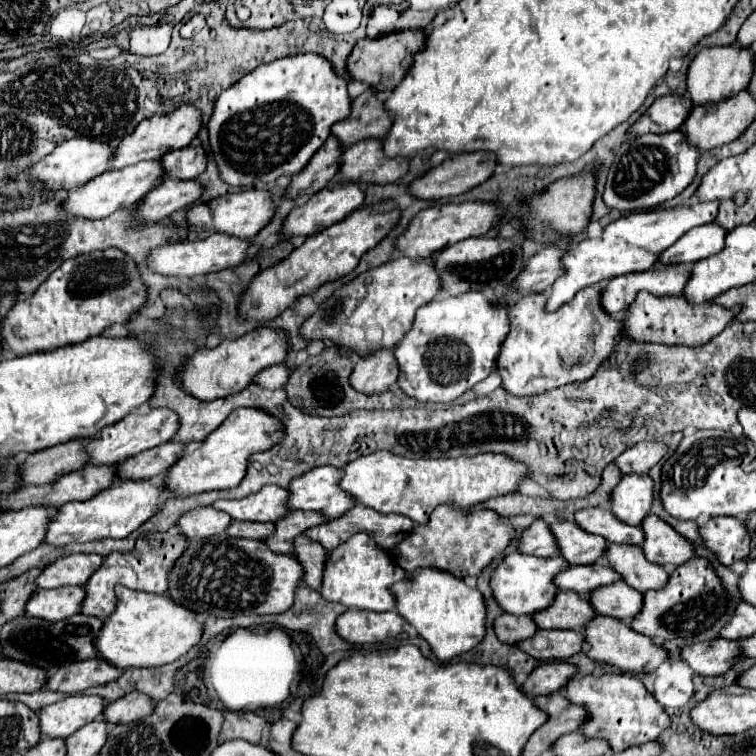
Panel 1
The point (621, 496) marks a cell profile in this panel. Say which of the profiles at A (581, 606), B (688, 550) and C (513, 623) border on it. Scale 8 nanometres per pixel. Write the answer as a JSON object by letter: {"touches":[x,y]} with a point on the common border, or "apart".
{"A":"apart","B":{"touches":[644,518]},"C":"apart"}

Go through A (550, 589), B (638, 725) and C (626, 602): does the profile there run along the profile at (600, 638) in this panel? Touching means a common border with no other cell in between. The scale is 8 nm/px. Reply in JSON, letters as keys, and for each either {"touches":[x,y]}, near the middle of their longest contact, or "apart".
{"A":"apart","B":{"touches":[624,671]},"C":{"touches":[614,617]}}

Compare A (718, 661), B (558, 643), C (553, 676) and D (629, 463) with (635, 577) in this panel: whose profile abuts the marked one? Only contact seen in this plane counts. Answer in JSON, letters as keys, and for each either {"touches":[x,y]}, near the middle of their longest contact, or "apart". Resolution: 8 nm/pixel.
{"A":"apart","B":"apart","C":"apart","D":"apart"}

